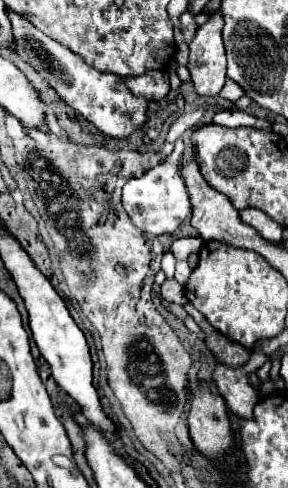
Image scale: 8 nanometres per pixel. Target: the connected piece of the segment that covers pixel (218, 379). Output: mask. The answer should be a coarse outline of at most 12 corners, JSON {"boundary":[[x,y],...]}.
{"boundary":[[253,352],[249,363],[232,369],[222,363],[214,385],[234,415],[252,415],[258,395],[248,375],[266,355]]}

